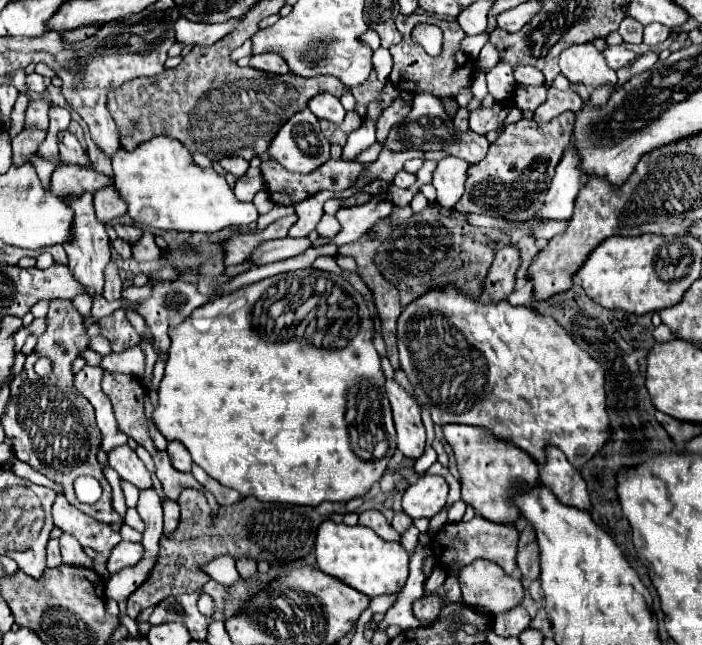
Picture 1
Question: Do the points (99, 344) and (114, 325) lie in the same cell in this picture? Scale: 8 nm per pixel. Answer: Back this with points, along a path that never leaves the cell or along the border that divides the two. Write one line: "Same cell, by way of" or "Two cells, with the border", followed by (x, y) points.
Two cells, with the border (101, 334), (110, 342), (110, 345), (112, 346), (112, 352)

